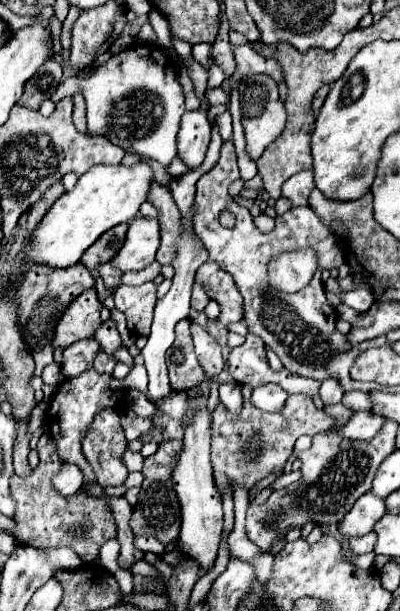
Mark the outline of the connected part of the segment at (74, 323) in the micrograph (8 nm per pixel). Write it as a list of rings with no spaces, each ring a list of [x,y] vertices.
[[[91,287],[83,291],[77,299],[71,301],[69,309],[61,315],[57,327],[55,327],[55,337],[53,337],[53,347],[69,347],[79,339],[93,337],[93,331],[97,329],[97,323],[101,323],[99,313],[103,309],[103,303],[97,297],[97,291]]]

